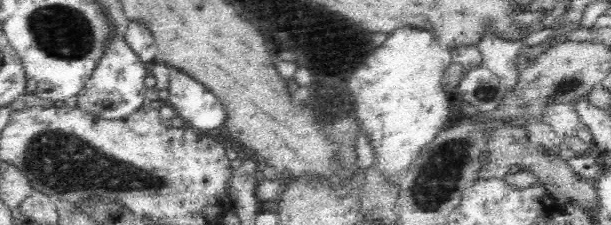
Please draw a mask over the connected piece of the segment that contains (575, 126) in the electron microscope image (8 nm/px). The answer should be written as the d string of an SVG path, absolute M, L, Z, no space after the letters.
M545 103L541 121L549 123L561 137L573 137L583 131L583 123L579 121L579 115L575 113L571 103Z

